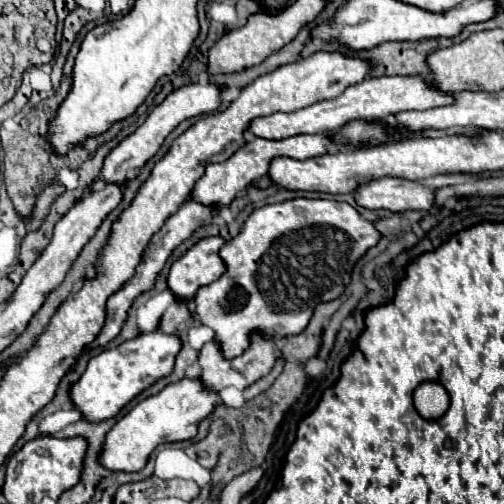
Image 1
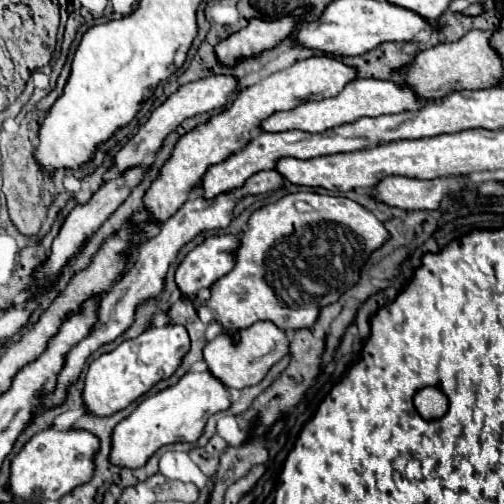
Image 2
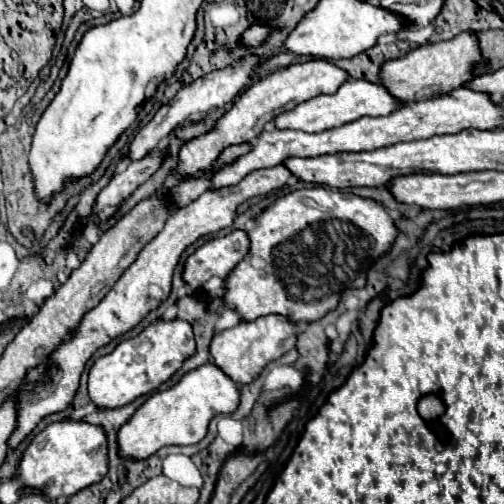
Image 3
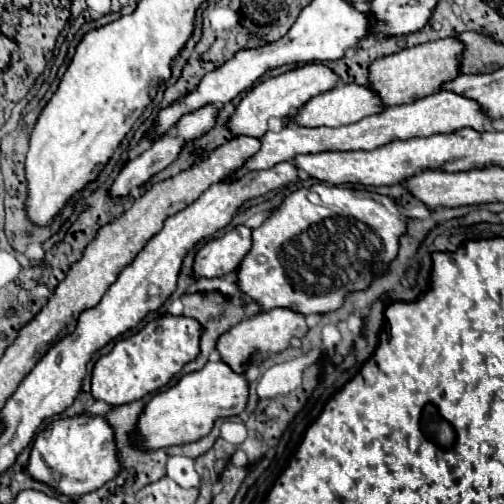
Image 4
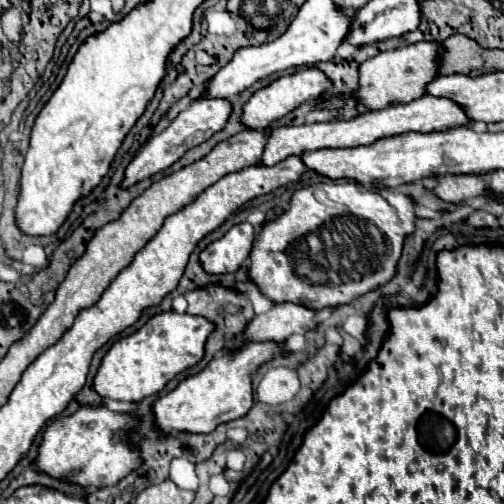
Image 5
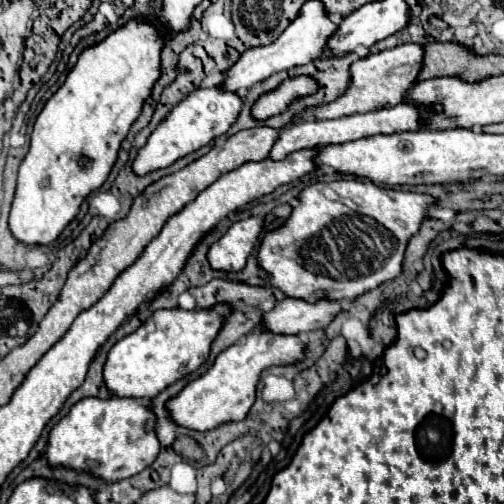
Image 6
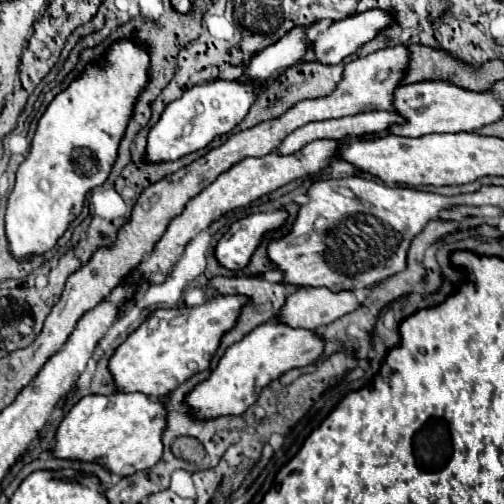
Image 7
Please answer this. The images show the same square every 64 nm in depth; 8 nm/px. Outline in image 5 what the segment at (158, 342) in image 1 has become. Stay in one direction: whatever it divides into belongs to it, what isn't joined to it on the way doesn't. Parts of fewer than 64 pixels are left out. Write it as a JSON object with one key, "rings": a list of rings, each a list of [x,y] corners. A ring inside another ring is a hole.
{"rings":[[[172,310],[156,314],[138,332],[112,344],[94,376],[94,390],[102,398],[122,402],[140,402],[160,392],[176,374],[202,360],[204,342],[212,330],[214,326],[202,316],[176,314]]]}

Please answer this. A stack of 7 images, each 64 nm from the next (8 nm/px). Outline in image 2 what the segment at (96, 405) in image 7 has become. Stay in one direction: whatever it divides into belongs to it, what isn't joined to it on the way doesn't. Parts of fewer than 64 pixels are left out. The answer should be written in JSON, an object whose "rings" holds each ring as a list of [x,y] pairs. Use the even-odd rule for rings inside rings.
{"rings":[[[48,428],[30,438],[18,456],[14,456],[10,466],[8,490],[12,496],[22,498],[24,502],[42,502],[46,498],[60,500],[64,494],[76,486],[90,480],[94,472],[94,452],[98,450],[98,438],[86,430],[54,430]]]}

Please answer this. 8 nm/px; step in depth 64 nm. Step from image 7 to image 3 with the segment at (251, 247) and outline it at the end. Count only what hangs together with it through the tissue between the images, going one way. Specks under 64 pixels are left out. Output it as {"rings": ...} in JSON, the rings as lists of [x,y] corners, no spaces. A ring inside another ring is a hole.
{"rings":[[[234,230],[226,236],[212,238],[186,258],[182,280],[192,290],[202,290],[202,286],[212,276],[226,278],[230,270],[244,258],[246,252],[248,252],[248,236],[242,230]]]}

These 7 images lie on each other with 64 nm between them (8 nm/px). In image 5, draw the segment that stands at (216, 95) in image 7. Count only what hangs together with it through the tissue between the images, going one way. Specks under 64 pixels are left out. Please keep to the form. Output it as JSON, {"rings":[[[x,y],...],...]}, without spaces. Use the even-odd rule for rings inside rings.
{"rings":[[[198,98],[194,100],[186,110],[182,110],[172,122],[168,128],[164,128],[160,134],[152,136],[142,148],[140,152],[134,156],[134,160],[128,164],[126,168],[126,174],[120,182],[120,188],[130,188],[134,184],[138,184],[140,180],[146,180],[162,170],[166,170],[168,166],[172,166],[186,150],[202,144],[204,140],[208,140],[214,132],[222,130],[226,120],[228,120],[228,114],[230,114],[232,106],[228,100],[208,100],[208,98]]]}

